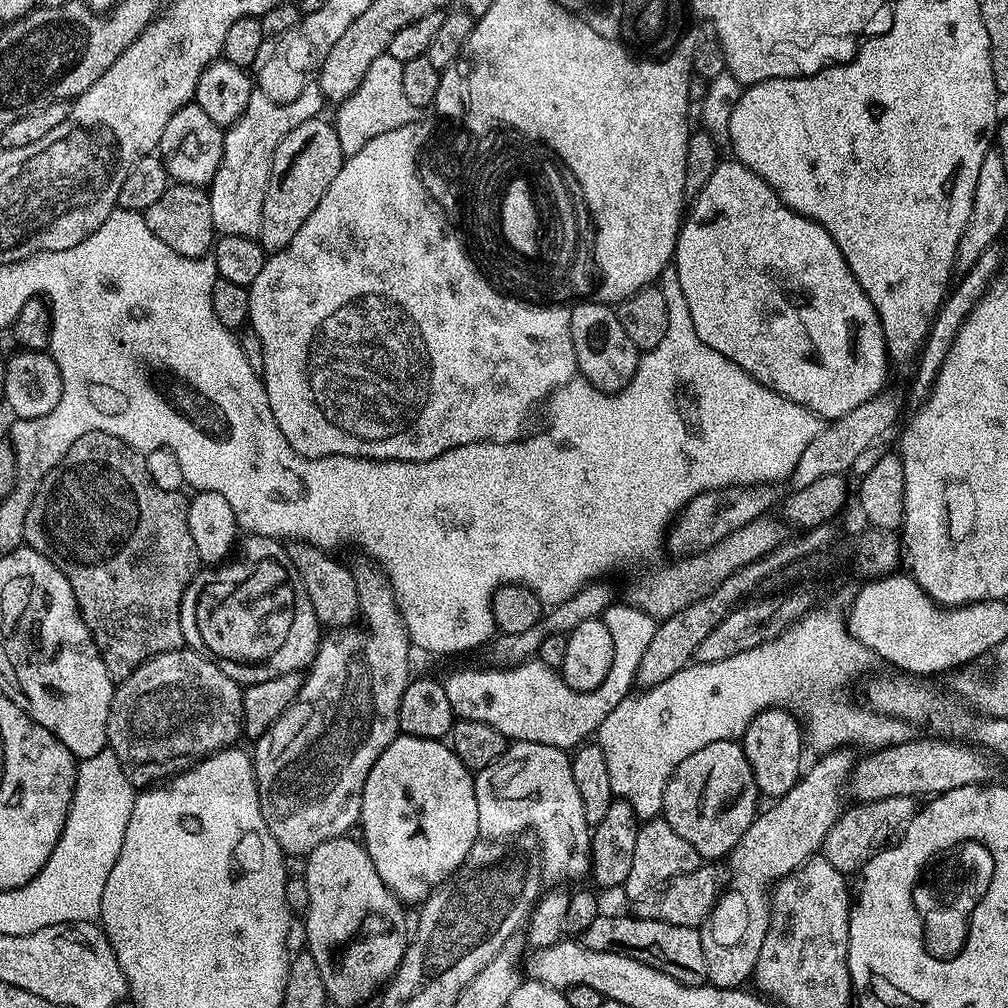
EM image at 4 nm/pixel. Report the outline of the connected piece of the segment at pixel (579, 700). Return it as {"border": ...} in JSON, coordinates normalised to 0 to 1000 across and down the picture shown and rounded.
{"border":[[[626,597],[608,599],[601,608],[601,618],[605,625],[605,633],[609,636],[609,657],[605,657],[605,669],[601,669],[601,677],[597,677],[597,681],[584,687],[565,685],[565,681],[562,681],[559,671],[553,664],[542,661],[531,653],[522,656],[521,659],[507,661],[456,663],[453,667],[446,668],[444,675],[439,676],[442,692],[446,694],[449,707],[457,714],[482,716],[482,720],[490,720],[490,724],[509,735],[521,734],[534,736],[538,740],[570,743],[590,728],[597,720],[597,716],[601,716],[601,708],[605,708],[605,704],[609,704],[609,700],[613,700],[613,696],[620,694],[628,686],[633,661],[636,660],[641,644],[645,642],[645,636],[649,633],[649,625],[653,621],[649,612]]]}

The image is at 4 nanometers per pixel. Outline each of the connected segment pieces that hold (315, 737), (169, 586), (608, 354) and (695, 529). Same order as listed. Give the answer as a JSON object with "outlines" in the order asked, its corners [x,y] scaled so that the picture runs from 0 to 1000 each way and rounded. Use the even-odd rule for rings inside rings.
{"outlines":[[[[368,563],[361,563],[358,567],[355,567],[356,574],[359,576],[356,580],[359,619],[361,615],[361,619],[365,624],[357,623],[358,621],[334,623],[326,626],[318,634],[317,641],[313,644],[313,652],[310,654],[304,670],[299,674],[294,695],[252,735],[251,742],[254,743],[249,743],[248,746],[250,760],[254,764],[254,783],[258,793],[260,812],[264,815],[268,827],[272,827],[276,839],[287,849],[305,850],[307,845],[310,845],[315,839],[319,839],[319,835],[327,835],[327,831],[335,831],[348,826],[350,824],[348,821],[352,822],[354,820],[357,805],[359,804],[359,784],[363,780],[363,772],[367,772],[367,764],[371,764],[371,756],[375,756],[379,744],[383,744],[383,740],[387,740],[387,736],[392,734],[397,726],[395,700],[399,696],[399,688],[403,685],[407,674],[407,668],[405,668],[405,643],[407,644],[407,636],[405,626],[401,623],[401,615],[397,611],[397,606],[393,603],[392,595],[389,594],[384,571],[377,566],[376,563]]],[[[90,429],[81,431],[69,446],[65,446],[65,454],[46,470],[46,474],[38,482],[34,494],[30,498],[30,506],[26,510],[24,519],[24,539],[27,543],[38,546],[38,550],[48,552],[62,569],[65,569],[65,577],[69,577],[69,585],[73,585],[75,600],[79,602],[81,613],[93,633],[93,637],[99,646],[101,657],[105,657],[105,665],[110,669],[112,676],[118,677],[129,673],[137,661],[141,661],[149,653],[157,649],[172,647],[184,642],[183,630],[181,629],[181,617],[179,616],[179,598],[183,587],[187,583],[194,568],[199,566],[200,561],[196,554],[196,546],[192,542],[192,533],[188,531],[188,518],[187,517],[188,493],[182,487],[169,488],[153,482],[149,474],[149,466],[145,466],[143,452],[131,444],[121,435],[113,435],[113,431],[101,431]]],[[[586,300],[572,301],[565,309],[565,331],[574,372],[595,389],[616,389],[629,375],[637,349],[629,343],[629,339],[625,339],[625,331],[617,327],[610,305]]],[[[777,479],[769,480],[737,480],[736,482],[724,482],[723,484],[709,484],[703,488],[697,488],[687,493],[686,498],[677,505],[674,512],[661,528],[661,548],[663,544],[664,553],[678,554],[680,552],[691,552],[702,544],[707,544],[712,538],[716,538],[724,530],[736,526],[740,521],[749,519],[754,513],[761,510],[766,503],[775,499],[780,484]]]]}

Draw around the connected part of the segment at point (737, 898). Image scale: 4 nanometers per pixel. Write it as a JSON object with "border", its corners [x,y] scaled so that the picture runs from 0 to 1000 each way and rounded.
{"border":[[[831,742],[828,746],[816,747],[813,755],[807,760],[806,763],[799,765],[795,769],[794,774],[788,779],[779,790],[773,791],[762,803],[755,805],[751,809],[750,813],[746,814],[746,818],[740,823],[740,827],[736,827],[736,831],[732,831],[732,835],[726,840],[726,844],[722,846],[720,850],[720,857],[726,860],[726,870],[721,870],[720,880],[715,884],[710,897],[706,900],[706,906],[702,908],[702,912],[694,918],[692,924],[696,931],[696,946],[700,946],[700,966],[702,967],[701,975],[707,976],[710,980],[732,980],[742,975],[747,971],[750,955],[752,954],[752,946],[756,946],[756,935],[760,935],[760,923],[762,922],[762,916],[764,915],[764,886],[768,878],[777,873],[779,869],[782,869],[787,865],[789,861],[795,861],[801,853],[807,852],[816,842],[817,832],[819,827],[823,827],[823,821],[831,815],[835,805],[835,797],[833,798],[833,785],[838,785],[839,779],[842,777],[845,769],[845,763],[849,761],[851,754],[850,751],[844,750],[844,745],[841,742]]]}

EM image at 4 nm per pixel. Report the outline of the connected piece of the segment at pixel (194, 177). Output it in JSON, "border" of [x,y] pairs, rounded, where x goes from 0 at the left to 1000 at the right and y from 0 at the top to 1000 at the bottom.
{"border":[[[192,101],[181,105],[169,121],[165,121],[165,129],[161,129],[161,137],[157,154],[163,160],[168,176],[177,183],[209,184],[212,173],[220,161],[220,145],[223,128],[213,123]]]}

